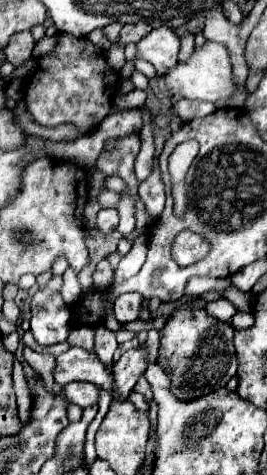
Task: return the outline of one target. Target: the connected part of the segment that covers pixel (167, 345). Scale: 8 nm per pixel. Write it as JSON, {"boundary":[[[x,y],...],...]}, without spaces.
{"boundary":[[[184,304],[172,312],[164,326],[164,336],[160,338],[158,362],[172,376],[172,390],[180,400],[194,400],[212,390],[224,388],[224,384],[236,374],[236,354],[232,344],[232,326],[222,324],[208,316],[204,310]]]}

